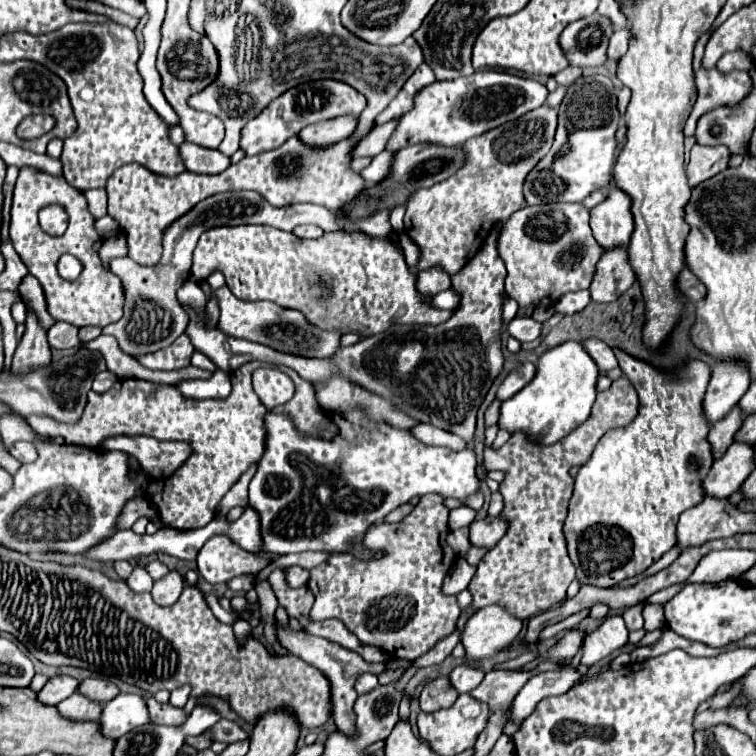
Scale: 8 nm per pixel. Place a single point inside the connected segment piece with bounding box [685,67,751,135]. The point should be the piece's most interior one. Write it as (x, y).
(713, 89)

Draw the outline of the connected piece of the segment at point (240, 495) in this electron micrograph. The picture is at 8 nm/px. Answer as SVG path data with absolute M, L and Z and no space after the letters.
M253 464L253 467L229 489L229 493L223 497L223 501L219 503L217 507L216 516L226 516L227 511L235 505L241 505L241 507L247 507L248 505L248 486L257 471L257 464Z

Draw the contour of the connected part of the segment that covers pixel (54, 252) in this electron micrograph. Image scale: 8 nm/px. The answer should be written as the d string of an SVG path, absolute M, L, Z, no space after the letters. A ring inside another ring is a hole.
M29 167L21 169L13 192L9 236L15 251L19 251L19 257L29 269L29 273L39 279L45 293L49 315L53 319L68 322L78 328L87 327L87 325L105 327L121 319L123 291L121 291L119 279L111 271L105 271L101 267L101 259L97 251L103 239L97 235L93 227L95 219L88 211L85 196L80 194L83 192L71 187L63 177L51 177L47 173L41 173ZM49 205L61 205L69 215L69 227L61 237L51 237L43 233L40 227L37 215L43 207L49 207ZM65 253L71 253L83 265L83 271L75 281L65 281L57 273L57 261Z

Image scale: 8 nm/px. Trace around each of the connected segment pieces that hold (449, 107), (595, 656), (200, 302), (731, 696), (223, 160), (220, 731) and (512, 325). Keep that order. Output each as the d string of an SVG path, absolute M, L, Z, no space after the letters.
M475 71L469 77L435 81L413 97L411 111L397 119L397 127L387 141L387 151L399 151L407 145L433 143L441 147L463 145L467 139L483 135L507 121L513 121L527 111L541 107L549 91L535 79L521 79L517 75L499 71Z
M609 615L603 619L603 623L585 637L583 643L583 655L581 663L591 667L601 659L607 659L613 655L617 649L621 649L627 641L627 627L621 619L621 615Z
M189 279L183 287L181 287L181 291L177 293L177 299L179 301L183 301L183 305L189 305L189 307L193 307L193 309L197 309L197 311L205 311L205 307L207 307L207 295L205 295L205 291L201 289L201 285L197 283L197 281L193 281L193 279Z
M736 683L731 689L729 689L729 691L715 695L713 697L713 702L710 706L710 709L713 710L714 708L721 708L723 705L732 704L737 697L739 698L740 694L741 685L739 685L739 683Z
M181 143L179 155L185 163L185 169L191 173L219 174L230 165L230 158L219 153L217 149L205 149L191 143Z
M219 719L219 723L215 723L213 727L209 727L205 731L205 735L209 735L211 741L221 741L221 743L227 743L227 745L233 743L233 741L249 737L243 729L239 729L235 723L231 723L227 719Z
M513 317L509 323L507 323L507 333L513 335L515 339L519 339L521 343L525 341L535 341L541 333L541 323L533 321L531 317Z

